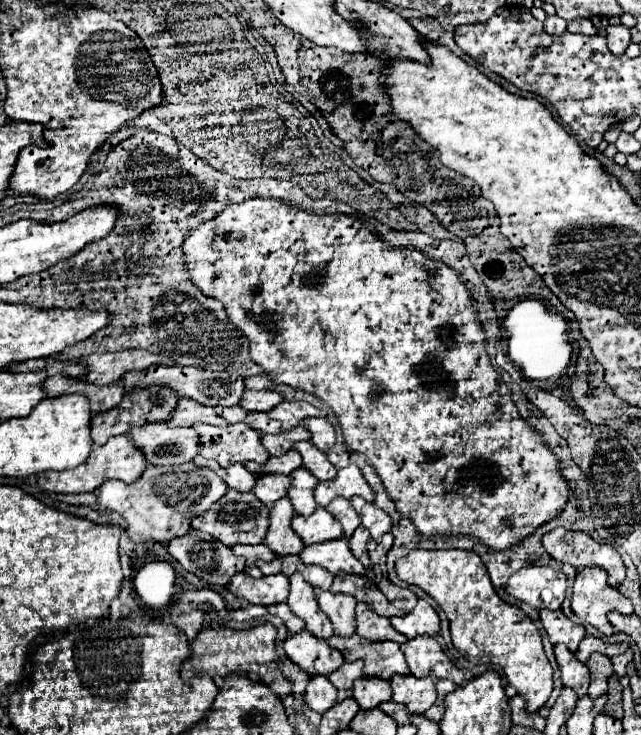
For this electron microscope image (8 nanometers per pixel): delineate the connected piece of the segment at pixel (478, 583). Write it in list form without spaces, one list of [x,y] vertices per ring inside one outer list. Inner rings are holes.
[[[413,549],[395,563],[395,571],[401,581],[421,587],[439,603],[449,619],[453,645],[467,661],[501,665],[509,685],[525,699],[527,713],[535,713],[547,703],[553,691],[553,673],[541,645],[541,633],[519,607],[507,605],[495,593],[487,569],[475,551]]]

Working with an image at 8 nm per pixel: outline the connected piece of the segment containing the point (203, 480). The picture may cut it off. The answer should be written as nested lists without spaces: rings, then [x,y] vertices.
[[[183,463],[177,467],[147,465],[139,481],[131,485],[117,479],[109,479],[97,489],[97,505],[99,509],[119,513],[129,523],[129,539],[133,543],[143,543],[143,541],[169,543],[171,539],[185,535],[189,531],[191,519],[207,511],[207,507],[219,501],[221,495],[227,491],[223,479],[219,479],[207,467],[199,469],[185,469],[185,467],[197,467],[197,465],[193,463]]]

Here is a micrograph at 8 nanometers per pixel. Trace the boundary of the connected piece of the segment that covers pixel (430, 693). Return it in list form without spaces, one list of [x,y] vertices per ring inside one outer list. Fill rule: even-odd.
[[[393,675],[393,701],[407,705],[411,713],[425,713],[437,701],[433,679],[415,679],[415,675]]]

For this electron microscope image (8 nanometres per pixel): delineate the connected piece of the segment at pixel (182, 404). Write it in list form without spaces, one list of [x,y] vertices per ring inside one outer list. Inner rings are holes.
[[[179,399],[177,407],[173,409],[171,417],[165,421],[169,427],[189,427],[193,423],[213,423],[213,425],[221,425],[225,419],[221,419],[213,407],[205,407],[195,403],[193,399]]]

